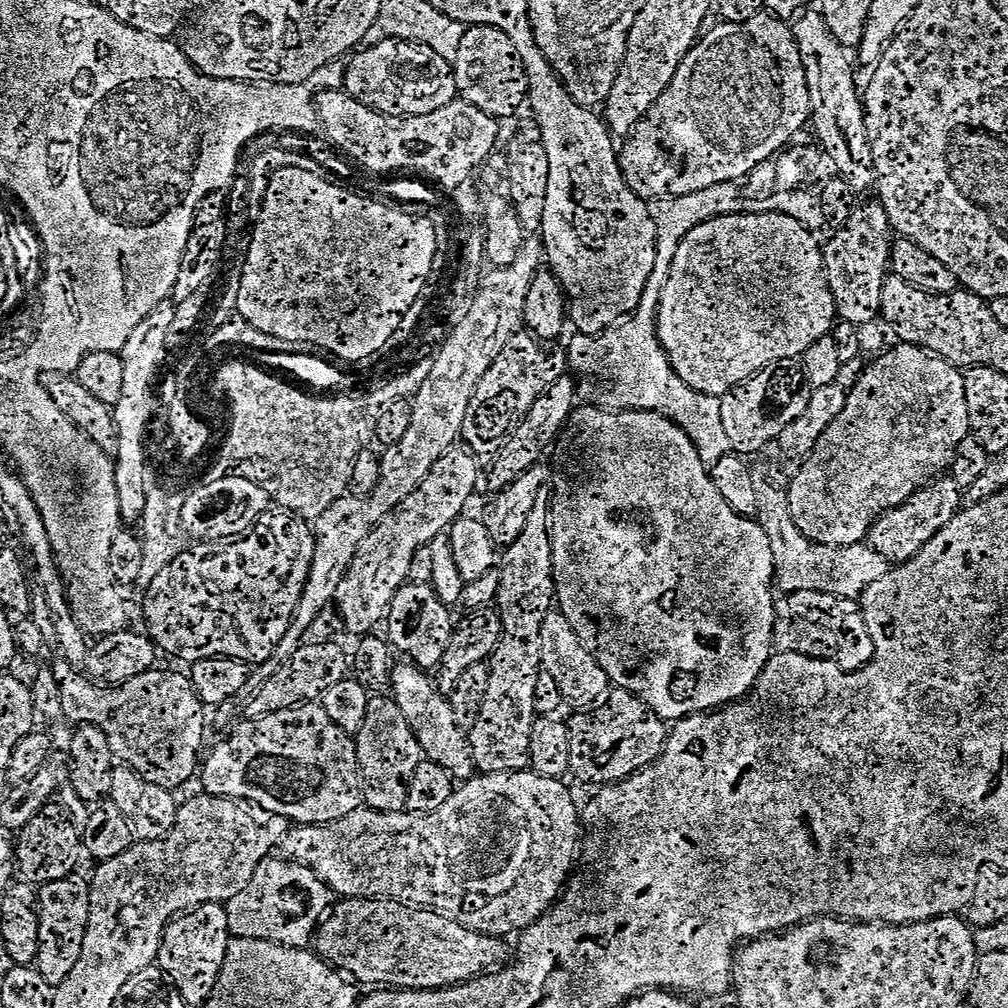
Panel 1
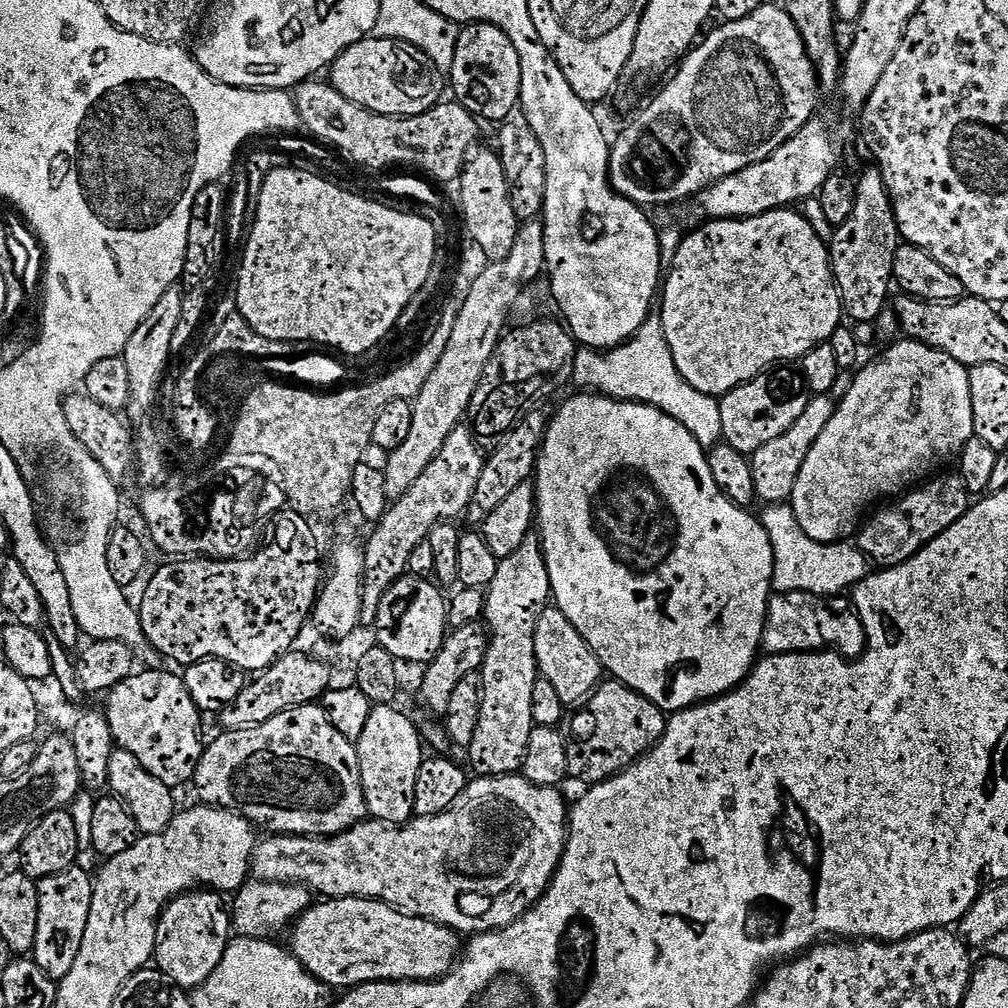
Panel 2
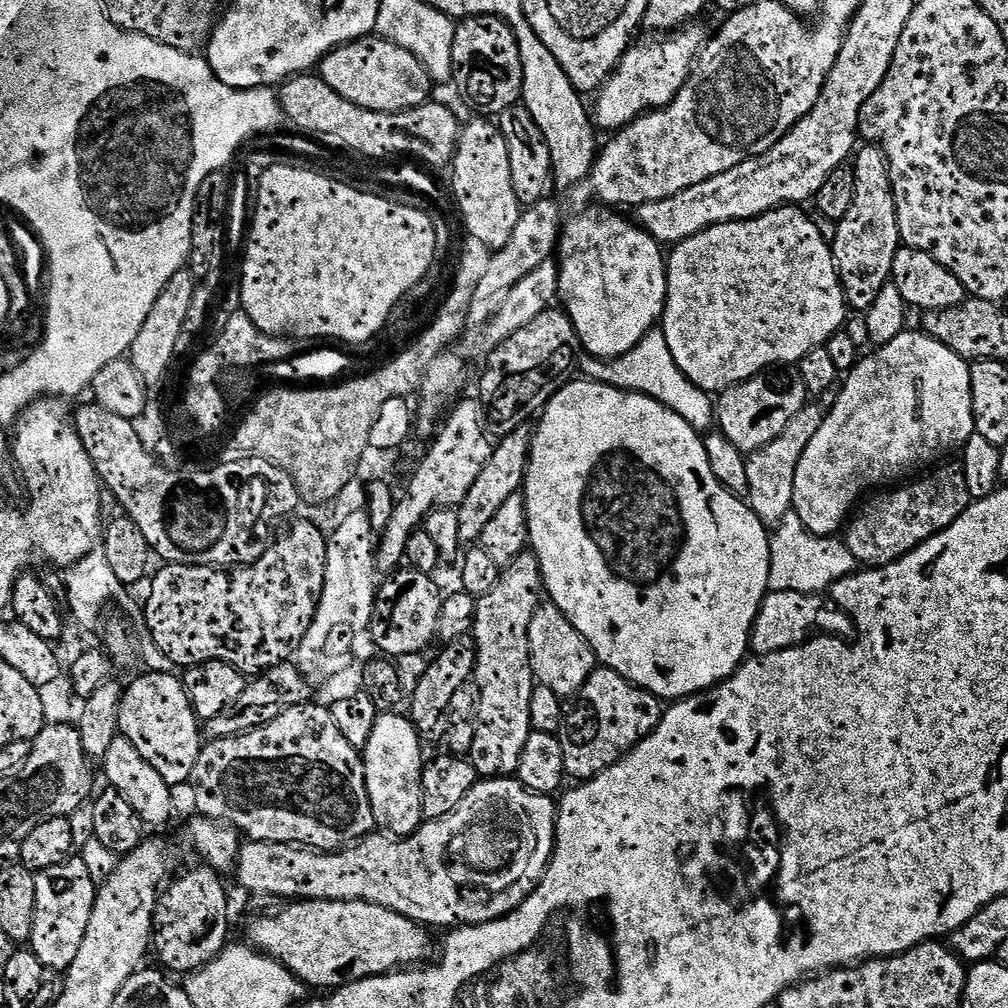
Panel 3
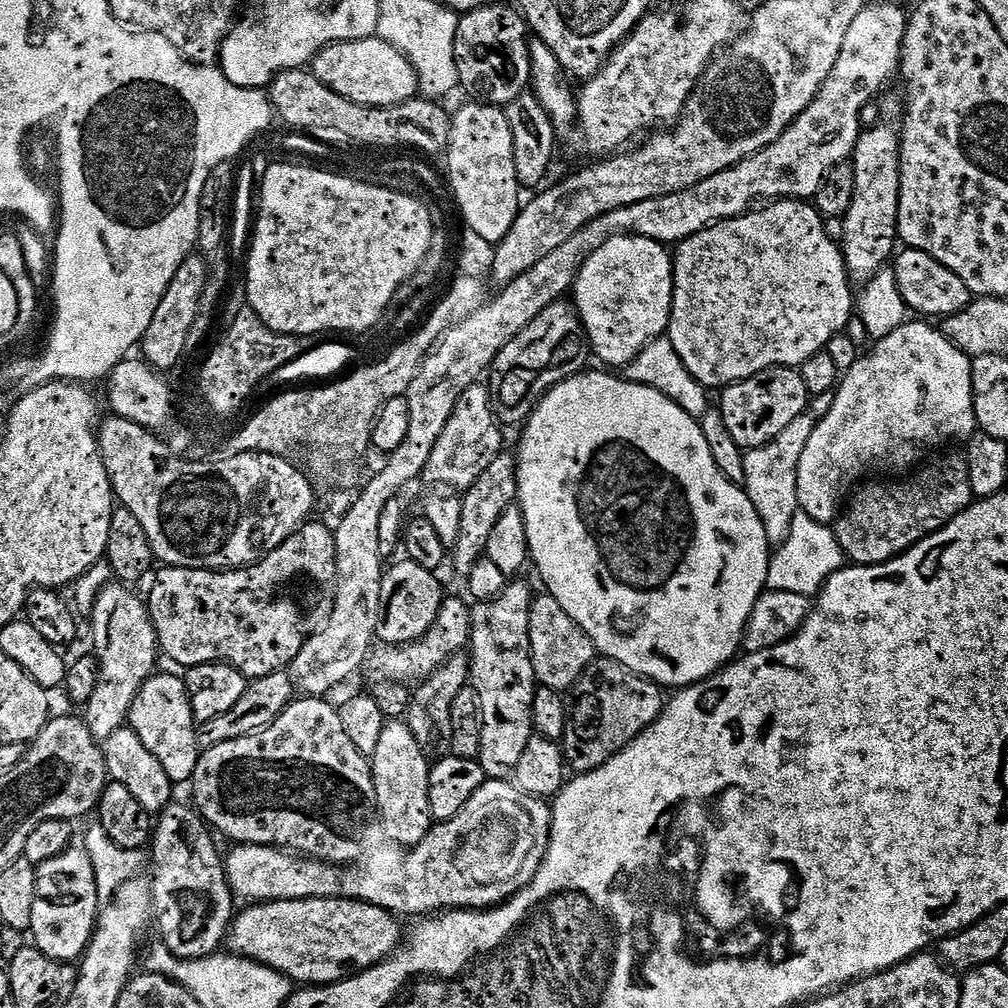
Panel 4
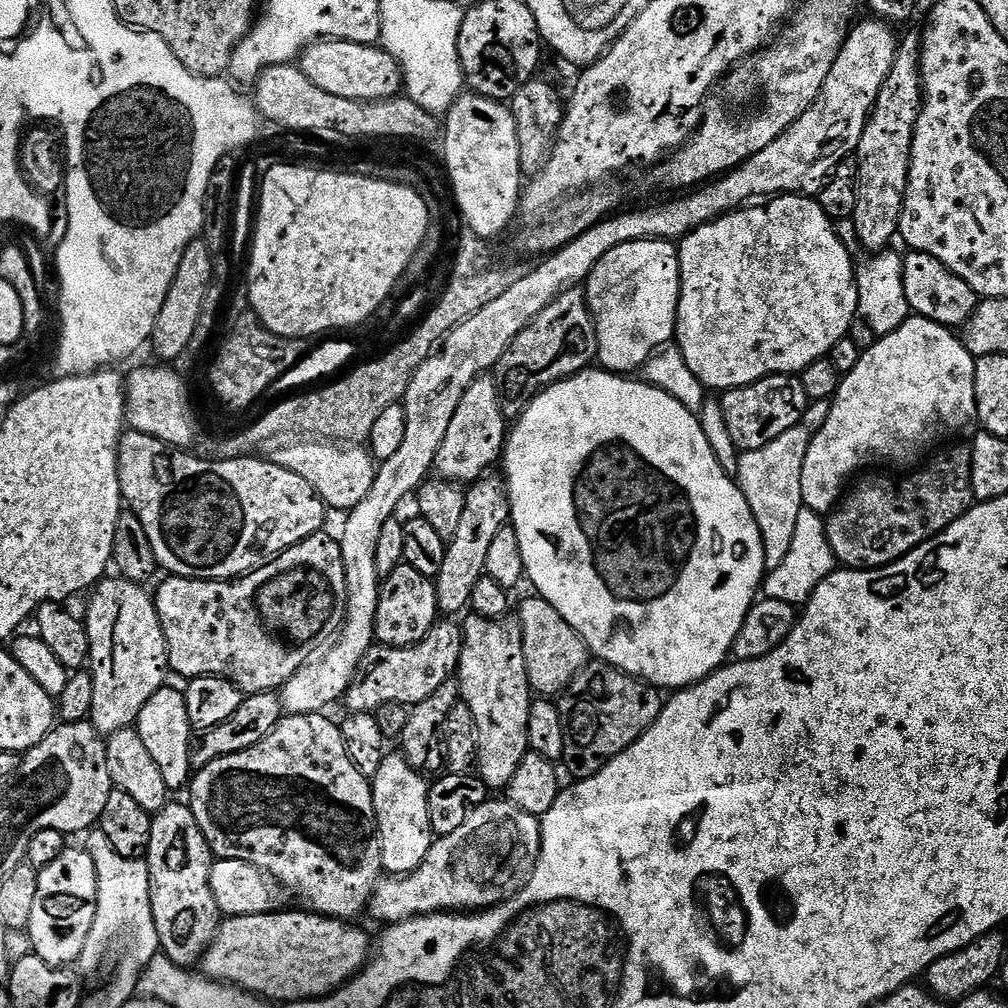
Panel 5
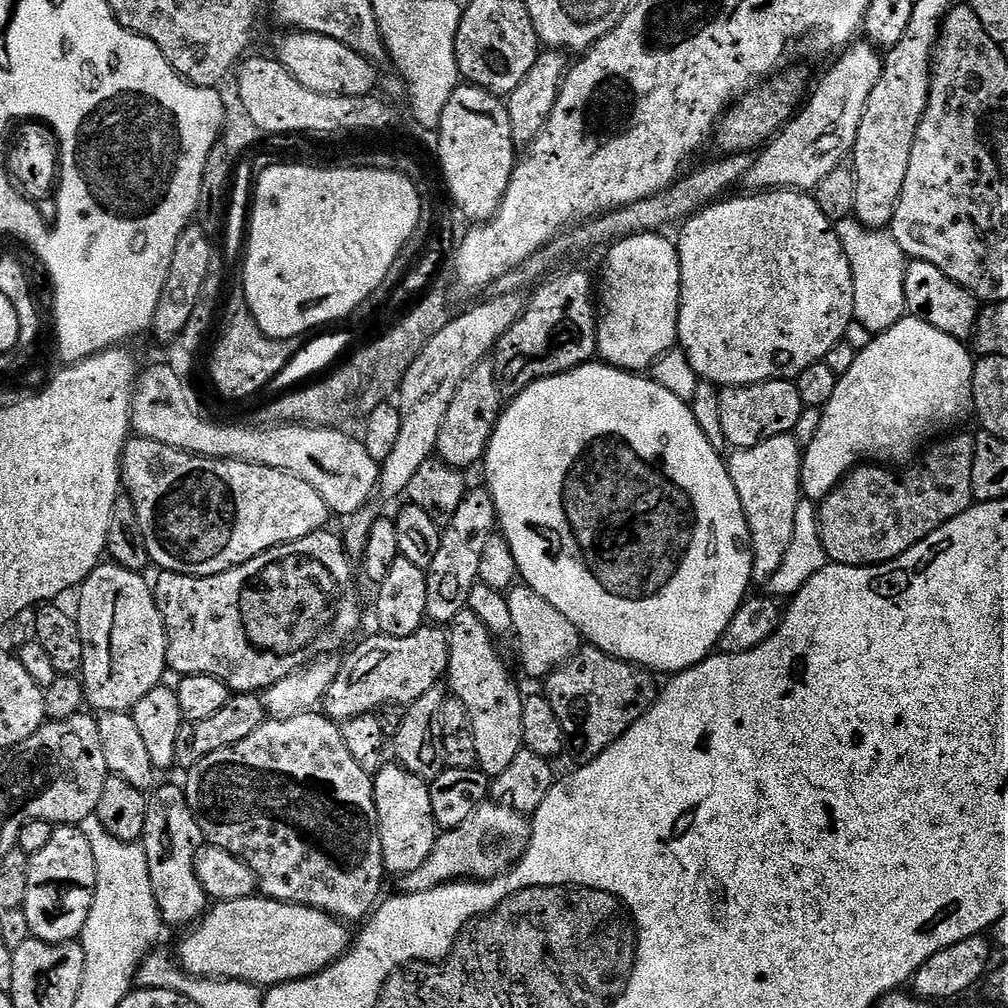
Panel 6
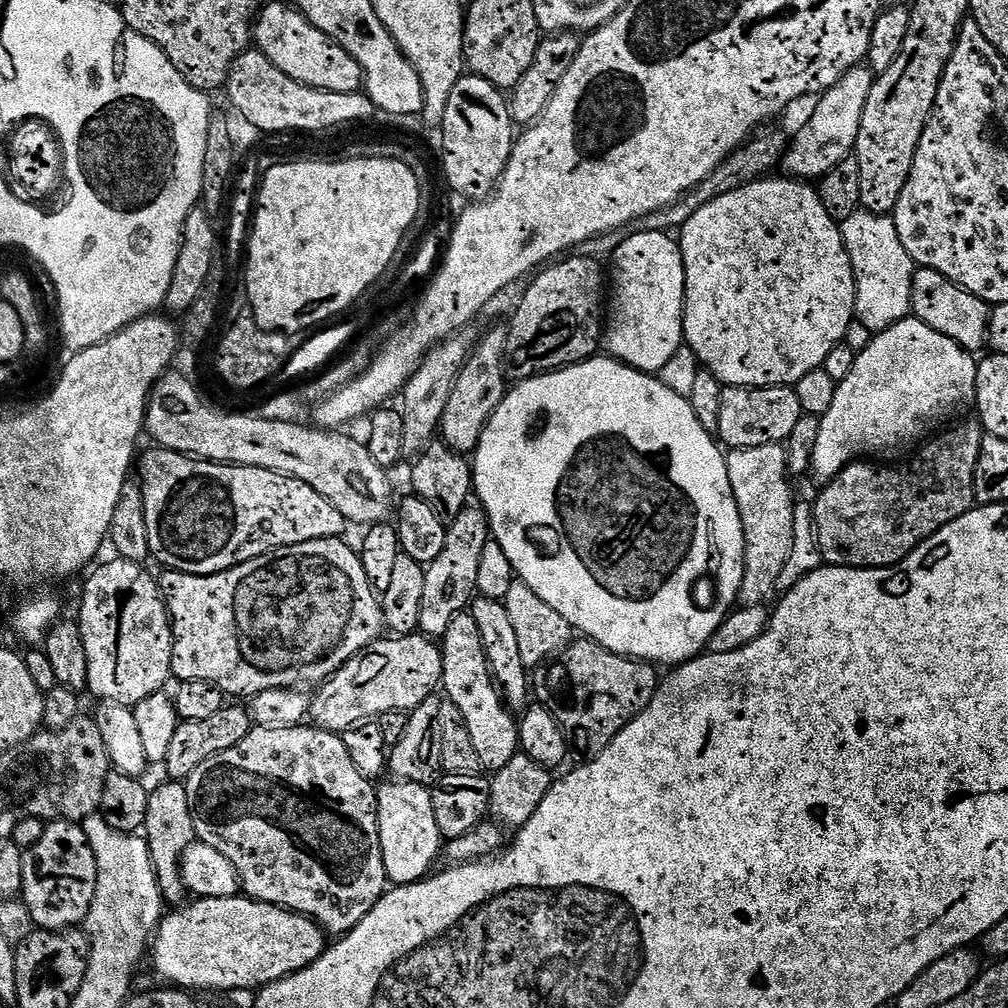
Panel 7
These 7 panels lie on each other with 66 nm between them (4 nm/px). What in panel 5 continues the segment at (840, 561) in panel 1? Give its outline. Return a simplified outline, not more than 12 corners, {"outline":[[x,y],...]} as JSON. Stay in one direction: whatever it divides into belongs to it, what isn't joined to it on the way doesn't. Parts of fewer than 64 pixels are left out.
{"outline":[[801,507],[793,538],[762,581],[793,606],[837,567],[821,513]]}

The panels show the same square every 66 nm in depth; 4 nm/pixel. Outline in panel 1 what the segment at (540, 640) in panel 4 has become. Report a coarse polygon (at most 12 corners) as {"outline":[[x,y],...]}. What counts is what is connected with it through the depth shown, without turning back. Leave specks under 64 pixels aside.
{"outline":[[559,610],[542,622],[540,667],[564,704],[591,710],[606,670]]}

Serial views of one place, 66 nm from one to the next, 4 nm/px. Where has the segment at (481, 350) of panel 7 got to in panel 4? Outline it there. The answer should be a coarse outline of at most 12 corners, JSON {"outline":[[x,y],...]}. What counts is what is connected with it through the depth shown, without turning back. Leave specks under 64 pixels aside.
{"outline":[[487,387],[463,392],[422,473],[467,490],[505,447]]}

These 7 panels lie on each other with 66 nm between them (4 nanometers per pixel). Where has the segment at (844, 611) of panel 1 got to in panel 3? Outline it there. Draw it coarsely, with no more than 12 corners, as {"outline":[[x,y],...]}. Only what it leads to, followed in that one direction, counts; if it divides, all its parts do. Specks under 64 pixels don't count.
{"outline":[[769,591],[750,648],[765,656],[817,633],[848,638],[849,616],[823,595]]}

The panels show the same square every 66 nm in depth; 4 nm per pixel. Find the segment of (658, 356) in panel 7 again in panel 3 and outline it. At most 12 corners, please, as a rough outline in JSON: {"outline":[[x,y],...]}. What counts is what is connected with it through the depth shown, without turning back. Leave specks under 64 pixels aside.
{"outline":[[611,207],[562,225],[558,300],[597,360],[661,323],[665,253]]}

